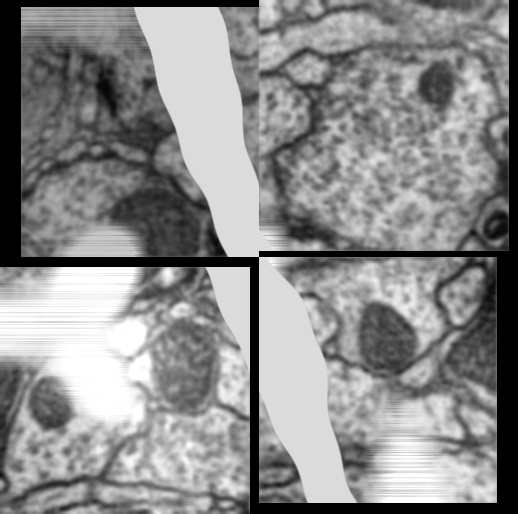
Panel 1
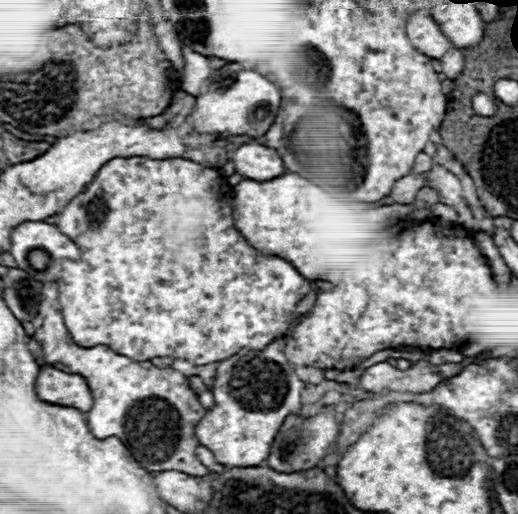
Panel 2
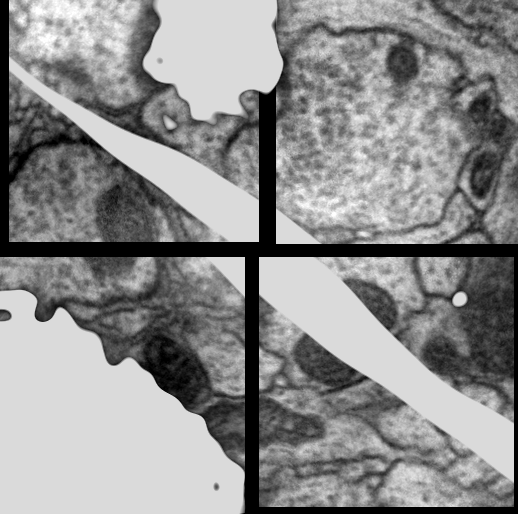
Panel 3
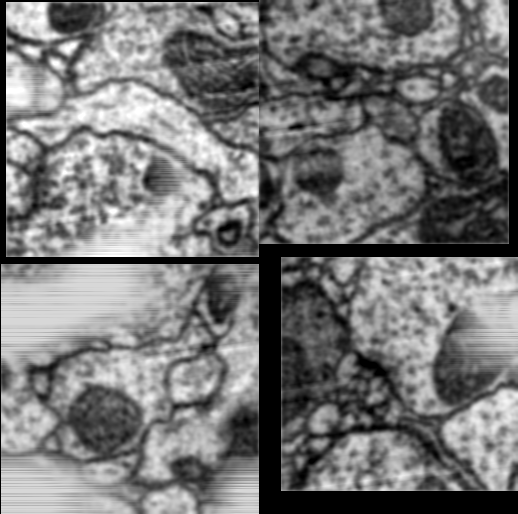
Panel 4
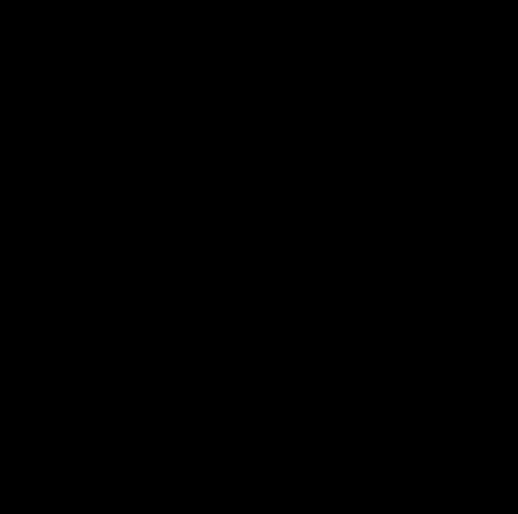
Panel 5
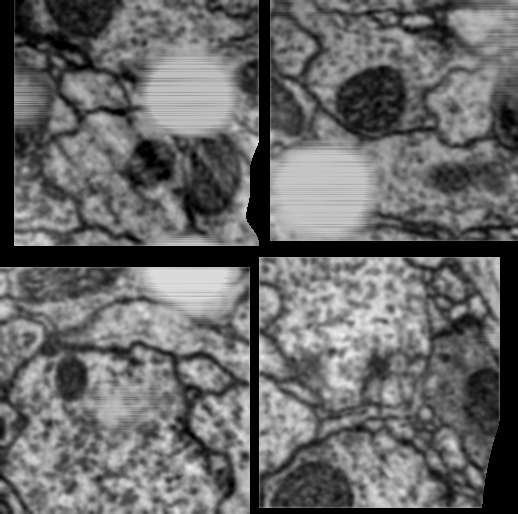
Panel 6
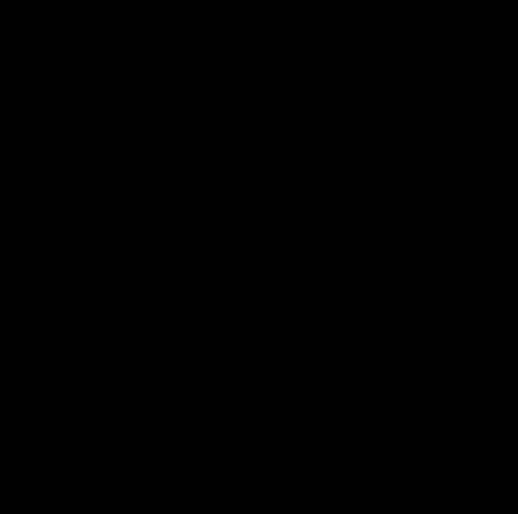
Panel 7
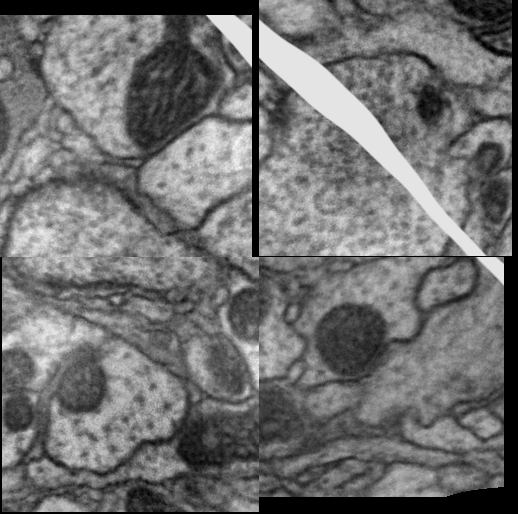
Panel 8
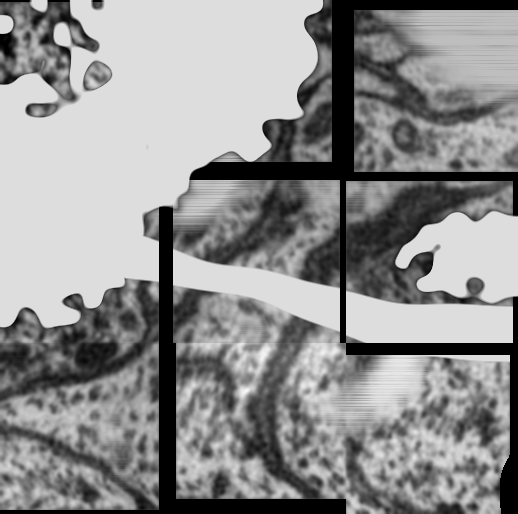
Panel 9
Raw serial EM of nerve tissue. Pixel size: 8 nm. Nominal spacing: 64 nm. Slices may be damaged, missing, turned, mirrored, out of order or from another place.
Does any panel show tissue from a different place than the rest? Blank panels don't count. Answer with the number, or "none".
9

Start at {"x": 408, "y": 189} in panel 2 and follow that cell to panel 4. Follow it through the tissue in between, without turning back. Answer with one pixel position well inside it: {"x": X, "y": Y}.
{"x": 379, "y": 391}

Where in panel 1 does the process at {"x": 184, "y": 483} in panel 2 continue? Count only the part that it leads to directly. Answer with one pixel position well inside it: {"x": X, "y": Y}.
{"x": 418, "y": 375}

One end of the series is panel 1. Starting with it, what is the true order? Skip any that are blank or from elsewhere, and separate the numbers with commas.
1, 6, 3, 4, 8, 2

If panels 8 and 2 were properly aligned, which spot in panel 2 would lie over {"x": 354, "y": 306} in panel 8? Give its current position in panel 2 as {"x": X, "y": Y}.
{"x": 147, "y": 399}

